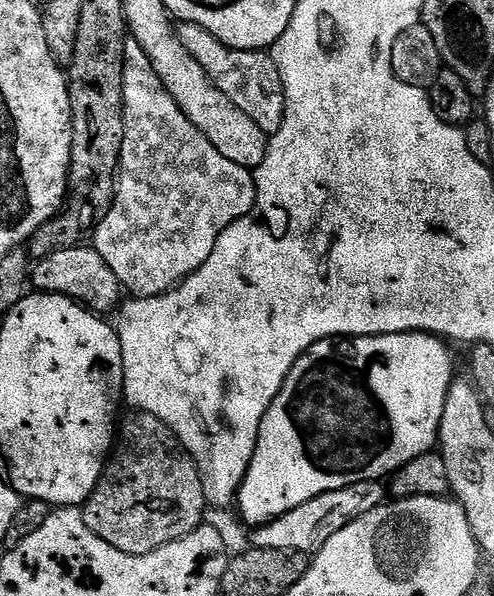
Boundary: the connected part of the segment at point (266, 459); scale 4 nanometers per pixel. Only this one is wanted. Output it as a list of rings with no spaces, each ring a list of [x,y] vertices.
[[[401,332],[400,334],[384,334],[383,336],[355,336],[353,339],[350,338],[335,338],[332,340],[321,340],[311,346],[303,356],[297,360],[292,366],[292,370],[288,374],[286,381],[282,383],[282,389],[280,394],[276,394],[276,398],[272,402],[272,406],[264,414],[264,418],[260,422],[260,430],[258,431],[258,441],[256,442],[256,450],[254,451],[254,457],[252,462],[248,466],[246,471],[246,477],[242,479],[242,485],[238,488],[238,498],[236,501],[236,509],[242,515],[242,520],[249,526],[257,526],[259,524],[267,524],[269,520],[275,520],[280,518],[280,514],[288,514],[288,510],[296,510],[296,506],[304,506],[304,502],[312,502],[312,498],[316,498],[320,494],[325,492],[331,492],[332,490],[344,490],[348,486],[352,486],[356,482],[368,482],[369,480],[381,481],[382,476],[385,478],[393,477],[395,472],[398,472],[408,462],[412,462],[416,458],[427,455],[431,451],[430,447],[435,447],[438,439],[438,427],[442,425],[442,419],[444,418],[444,402],[448,398],[448,390],[453,384],[456,383],[456,376],[454,376],[454,356],[450,353],[451,345],[447,343],[443,337],[432,336],[429,332]]]

